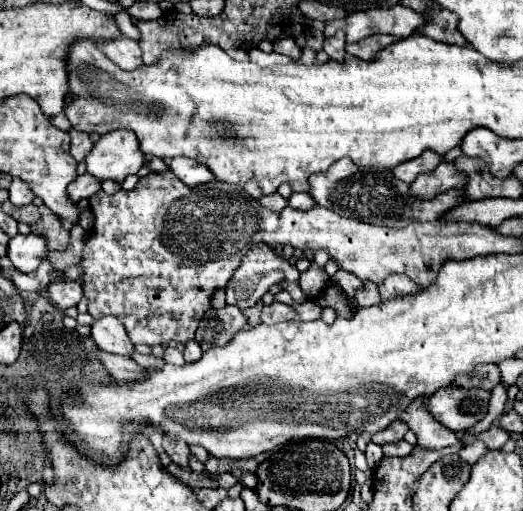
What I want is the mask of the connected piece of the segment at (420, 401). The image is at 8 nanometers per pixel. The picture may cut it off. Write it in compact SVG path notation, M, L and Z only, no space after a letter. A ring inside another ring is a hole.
M415 398L415 402L409 406L409 412L399 414L399 420L403 420L415 432L417 444L425 450L439 450L457 442L457 434L451 434L451 430L431 418L425 398Z

